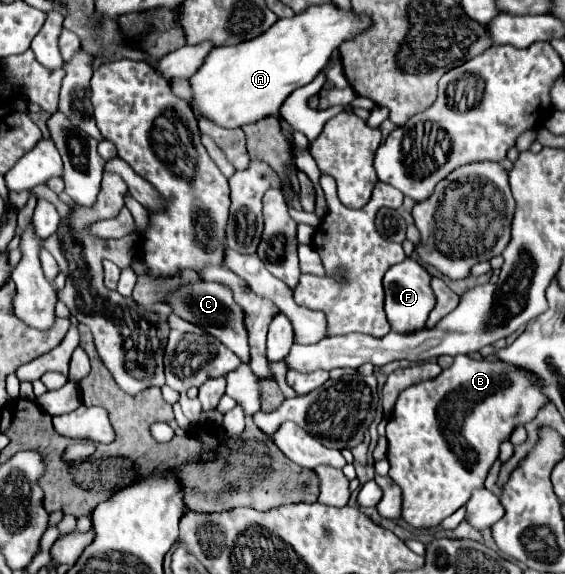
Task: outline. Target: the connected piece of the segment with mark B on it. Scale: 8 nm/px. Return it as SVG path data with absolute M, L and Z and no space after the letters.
M456 356L454 364L440 372L440 376L406 388L394 406L392 418L386 425L388 475L402 488L402 518L406 508L406 522L414 528L434 528L444 518L462 508L470 492L484 486L484 478L500 454L500 444L510 438L518 424L530 422L548 398L532 384L532 376L512 364L484 358L472 360Z

